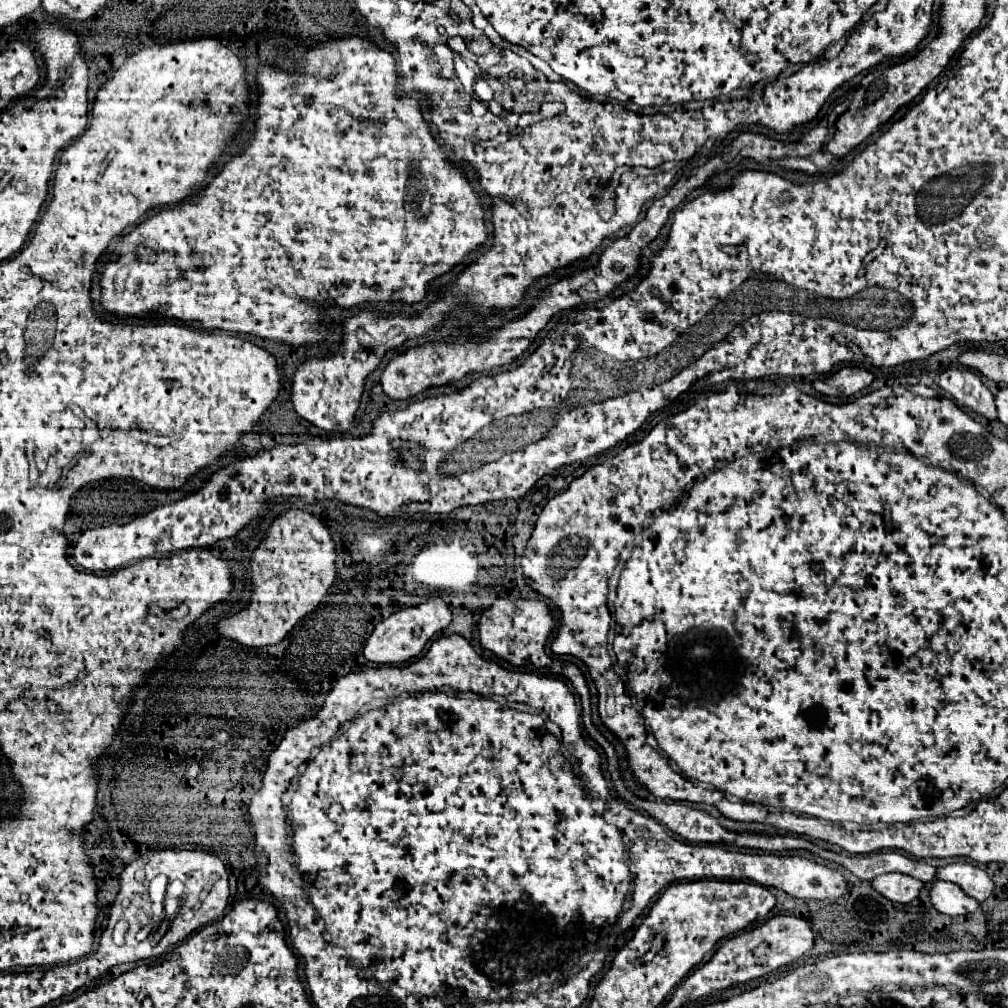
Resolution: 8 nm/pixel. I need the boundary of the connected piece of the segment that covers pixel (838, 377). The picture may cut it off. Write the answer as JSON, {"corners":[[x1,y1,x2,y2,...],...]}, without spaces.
{"corners":[[847,366,829,378,815,380,813,388,831,398,849,398,873,382,873,374,859,366]]}

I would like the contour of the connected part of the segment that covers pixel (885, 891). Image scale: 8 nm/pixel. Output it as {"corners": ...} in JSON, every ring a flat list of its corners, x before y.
{"corners":[[881,874,877,878,873,878,873,888,883,894,887,900,891,902,901,902,901,904,909,904,913,902,921,888,925,886,923,882,919,882,917,878,911,878,907,874]]}

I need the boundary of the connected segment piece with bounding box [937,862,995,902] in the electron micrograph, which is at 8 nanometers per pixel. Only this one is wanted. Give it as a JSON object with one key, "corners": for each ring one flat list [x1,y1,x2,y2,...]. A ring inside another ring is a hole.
{"corners":[[957,862,957,864,949,864,945,868,939,868,937,876,941,880,949,880,949,882,961,886,965,894,973,896,979,902,987,900,995,890,995,884,989,878,989,874,983,868,973,866,969,862]]}

